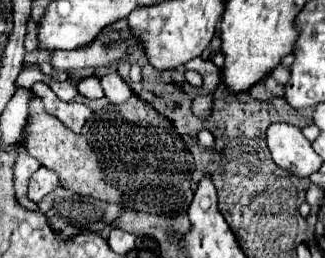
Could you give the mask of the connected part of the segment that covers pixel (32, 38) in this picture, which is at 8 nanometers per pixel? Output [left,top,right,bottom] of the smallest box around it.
[25,17,39,51]

